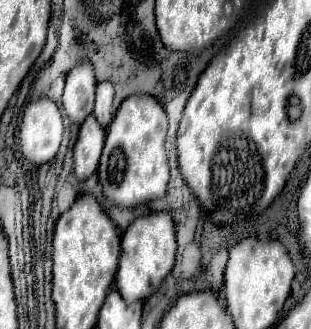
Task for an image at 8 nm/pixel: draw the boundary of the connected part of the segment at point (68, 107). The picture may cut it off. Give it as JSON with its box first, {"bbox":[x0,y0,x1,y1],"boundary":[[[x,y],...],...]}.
{"bbox":[62,61,96,125],"boundary":[[[84,61],[68,73],[62,95],[62,109],[72,123],[80,125],[92,113],[94,91],[96,91],[94,69],[88,61]]]}

